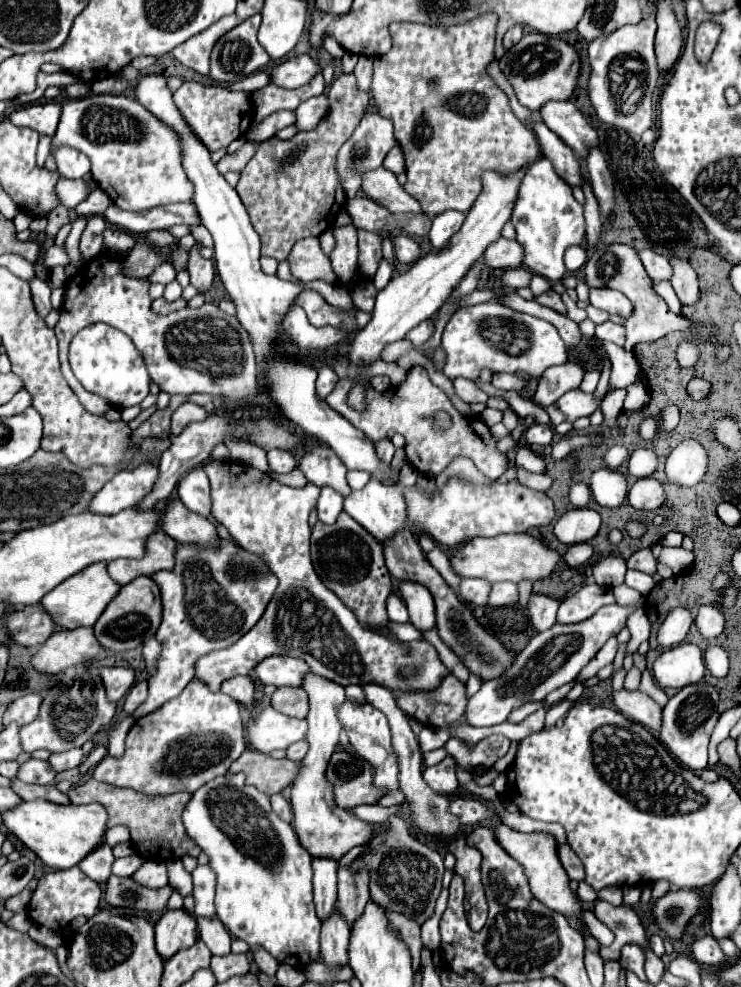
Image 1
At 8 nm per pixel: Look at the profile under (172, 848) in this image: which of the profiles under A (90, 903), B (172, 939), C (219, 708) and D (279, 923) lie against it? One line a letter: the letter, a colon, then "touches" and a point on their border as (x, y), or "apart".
A: apart
B: apart
C: touches (138, 792)
D: touches (184, 827)

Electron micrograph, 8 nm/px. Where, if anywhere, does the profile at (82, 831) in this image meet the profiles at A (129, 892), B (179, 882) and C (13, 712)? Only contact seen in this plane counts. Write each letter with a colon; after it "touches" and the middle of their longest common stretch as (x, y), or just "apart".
A: apart
B: apart
C: apart

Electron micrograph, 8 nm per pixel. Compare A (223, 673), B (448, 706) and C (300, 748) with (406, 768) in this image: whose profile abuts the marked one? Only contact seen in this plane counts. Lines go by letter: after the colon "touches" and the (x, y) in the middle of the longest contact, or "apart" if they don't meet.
A: touches (377, 684)
B: touches (399, 706)
C: apart

